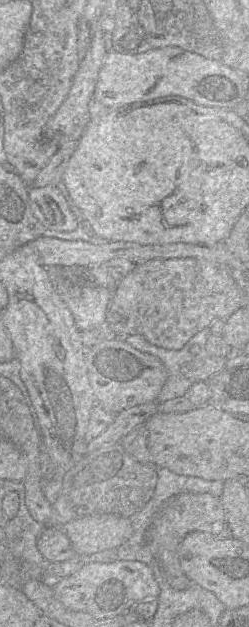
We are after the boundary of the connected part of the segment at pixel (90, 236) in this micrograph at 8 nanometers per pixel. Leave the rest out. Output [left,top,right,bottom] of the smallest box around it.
[42,183,110,244]

